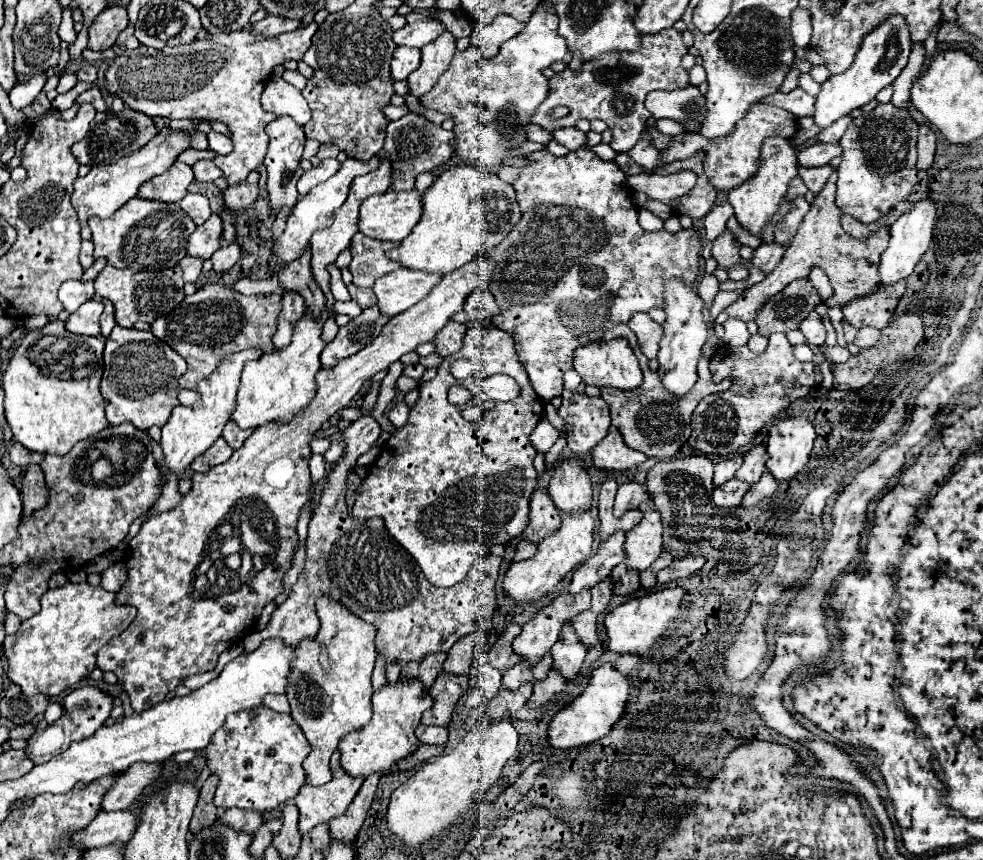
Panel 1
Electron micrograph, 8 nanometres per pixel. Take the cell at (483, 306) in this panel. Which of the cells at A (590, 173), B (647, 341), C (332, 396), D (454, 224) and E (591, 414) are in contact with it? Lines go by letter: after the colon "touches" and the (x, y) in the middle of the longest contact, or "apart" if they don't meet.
A: touches (495, 301)
B: apart
C: touches (470, 295)
D: apart
E: apart

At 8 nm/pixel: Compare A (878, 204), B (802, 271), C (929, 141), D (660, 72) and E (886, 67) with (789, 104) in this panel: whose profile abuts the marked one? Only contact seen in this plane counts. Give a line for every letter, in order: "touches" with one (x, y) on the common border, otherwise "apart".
A: apart
B: apart
C: apart
D: apart
E: touches (814, 107)

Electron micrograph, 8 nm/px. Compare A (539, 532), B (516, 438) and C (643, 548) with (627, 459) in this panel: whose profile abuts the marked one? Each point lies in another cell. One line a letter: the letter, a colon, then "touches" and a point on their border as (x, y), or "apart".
A: apart
B: apart
C: apart

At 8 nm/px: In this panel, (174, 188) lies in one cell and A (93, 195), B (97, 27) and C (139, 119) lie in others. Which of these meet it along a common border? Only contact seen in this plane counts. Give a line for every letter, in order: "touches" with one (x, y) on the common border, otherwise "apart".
A: touches (153, 176)
B: apart
C: apart

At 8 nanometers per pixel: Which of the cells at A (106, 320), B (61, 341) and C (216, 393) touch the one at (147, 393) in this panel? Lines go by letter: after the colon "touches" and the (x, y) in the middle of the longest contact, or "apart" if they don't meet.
A: touches (111, 330)
B: touches (99, 384)
C: touches (170, 415)

